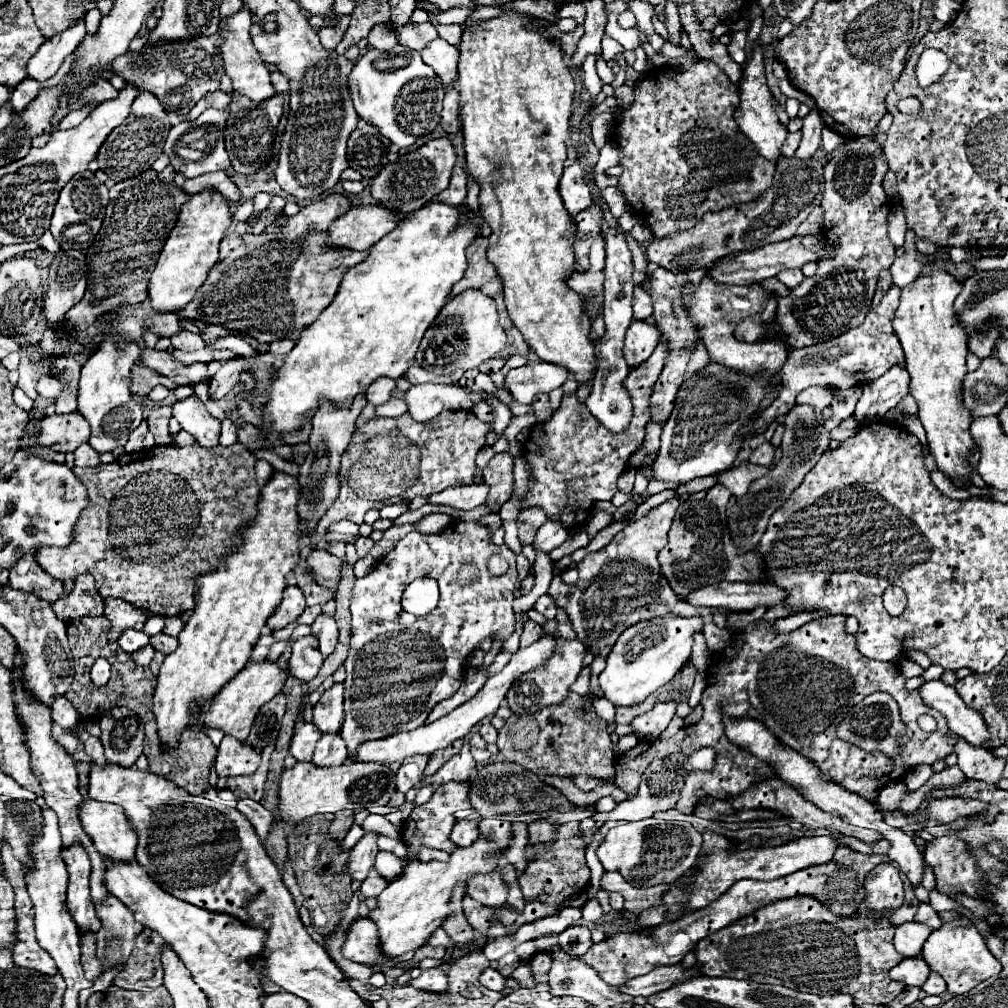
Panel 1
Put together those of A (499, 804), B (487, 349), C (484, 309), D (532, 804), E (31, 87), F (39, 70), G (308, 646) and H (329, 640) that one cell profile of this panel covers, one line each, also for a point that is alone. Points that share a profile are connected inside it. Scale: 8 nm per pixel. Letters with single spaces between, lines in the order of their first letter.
A D
B C
E
F
G
H

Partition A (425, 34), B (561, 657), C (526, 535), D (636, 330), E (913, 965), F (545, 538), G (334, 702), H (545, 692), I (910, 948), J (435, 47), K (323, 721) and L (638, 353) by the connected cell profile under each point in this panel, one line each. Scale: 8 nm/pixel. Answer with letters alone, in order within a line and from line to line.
A
B H
C
D L
E
F
G K
I
J

